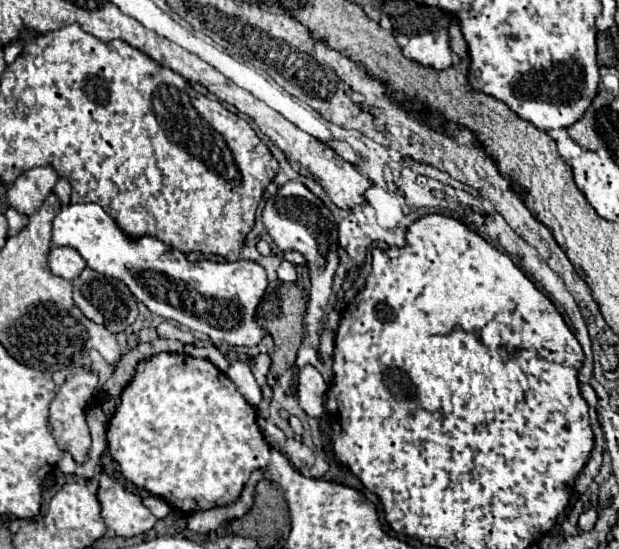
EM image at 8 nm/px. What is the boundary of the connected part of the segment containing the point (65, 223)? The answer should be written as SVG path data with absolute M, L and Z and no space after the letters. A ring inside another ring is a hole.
M96 203L64 205L52 225L52 243L56 247L76 249L90 269L126 283L134 297L152 313L178 321L192 331L206 333L210 339L220 339L232 347L252 347L264 337L264 331L254 321L256 307L268 287L266 271L258 263L248 259L236 263L190 263L184 253L166 247L158 239L142 237L138 241L130 241L114 219ZM178 287L182 287L190 297L178 299Z

